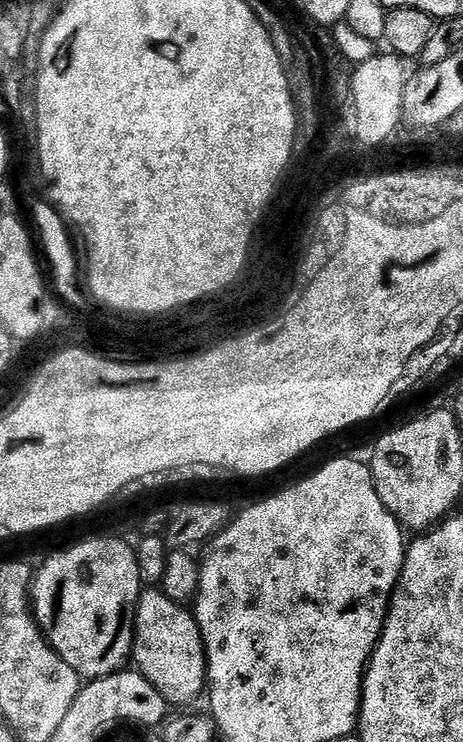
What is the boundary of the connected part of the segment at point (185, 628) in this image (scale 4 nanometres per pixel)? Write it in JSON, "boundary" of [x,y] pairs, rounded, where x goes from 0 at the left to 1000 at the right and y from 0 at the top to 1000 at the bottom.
{"boundary":[[[346,795],[305,796],[302,809],[294,814],[294,834],[285,842],[281,889],[292,904],[305,906],[352,935],[356,945],[371,951],[419,942],[430,933],[434,937],[449,920],[449,888],[441,880],[441,861],[421,829],[400,815],[378,814]]]}

